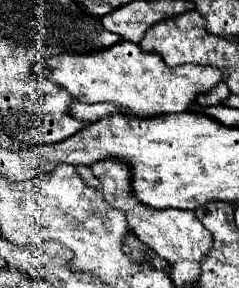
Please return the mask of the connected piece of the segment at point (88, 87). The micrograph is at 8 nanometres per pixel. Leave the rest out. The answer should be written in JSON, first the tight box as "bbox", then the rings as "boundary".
{"bbox":[33,40,223,118],"boundary":[[[127,40],[121,44],[117,42],[111,50],[103,50],[99,54],[59,54],[55,58],[43,58],[43,62],[35,62],[33,70],[63,86],[79,102],[111,102],[131,118],[189,112],[197,96],[209,94],[223,82],[223,72],[213,66],[181,64],[171,68],[159,54],[147,54],[139,50],[139,44],[131,44]]]}

